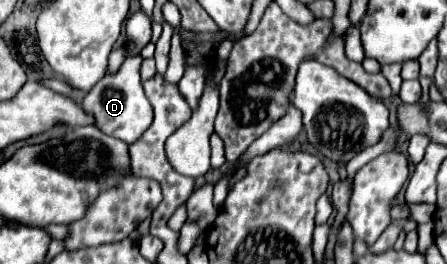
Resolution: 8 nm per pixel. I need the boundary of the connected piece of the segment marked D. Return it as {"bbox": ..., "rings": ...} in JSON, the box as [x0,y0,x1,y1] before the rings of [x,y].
{"bbox":[82,56,152,144],"rings":[[[128,56],[116,74],[104,76],[82,100],[82,108],[94,118],[94,126],[108,136],[124,140],[126,144],[134,144],[136,140],[140,140],[152,124],[152,106],[148,104],[148,98],[142,90],[140,64],[142,56]]]}

